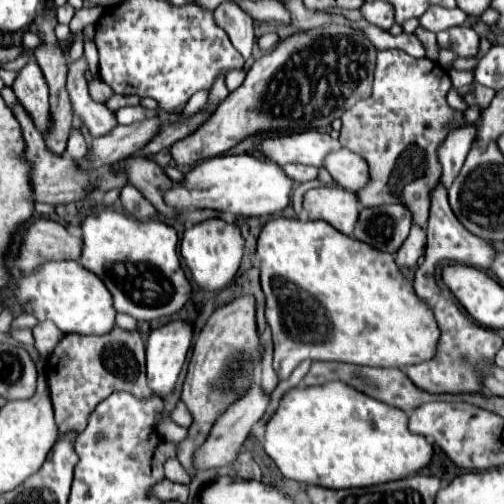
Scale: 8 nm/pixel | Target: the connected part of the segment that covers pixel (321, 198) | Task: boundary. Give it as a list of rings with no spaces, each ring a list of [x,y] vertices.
[[[316,187],[304,195],[304,209],[310,219],[322,219],[344,235],[352,235],[358,215],[358,195],[340,187]]]

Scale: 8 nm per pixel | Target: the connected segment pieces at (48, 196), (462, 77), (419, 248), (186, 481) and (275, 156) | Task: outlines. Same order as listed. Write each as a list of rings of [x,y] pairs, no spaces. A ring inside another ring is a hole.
[[[16,103],[14,107],[14,115],[22,127],[22,135],[24,135],[24,161],[30,167],[30,187],[32,187],[32,195],[34,195],[34,203],[50,203],[50,205],[58,205],[58,203],[70,203],[70,201],[80,201],[84,199],[84,185],[88,185],[88,181],[92,181],[90,177],[84,177],[84,173],[76,173],[76,177],[68,177],[68,173],[72,173],[72,159],[64,157],[64,155],[56,155],[56,153],[48,153],[48,147],[44,145],[42,133],[34,127],[32,119],[26,115],[24,107],[20,107],[20,103]]]
[[[450,69],[448,71],[450,79],[452,79],[452,85],[456,85],[456,89],[462,89],[466,85],[470,85],[474,81],[472,73],[470,71],[460,71],[460,69]]]
[[[412,227],[408,239],[400,247],[400,253],[396,253],[398,267],[408,267],[408,269],[416,267],[416,261],[424,253],[424,247],[426,247],[426,231]]]
[[[168,461],[166,465],[166,477],[174,483],[182,483],[182,485],[190,485],[190,477],[188,473],[184,473],[182,465],[178,461]]]
[[[306,131],[294,133],[278,139],[266,139],[260,145],[264,157],[286,165],[286,163],[302,163],[312,167],[324,167],[324,159],[328,153],[338,151],[342,145],[338,139],[332,139],[328,133]]]

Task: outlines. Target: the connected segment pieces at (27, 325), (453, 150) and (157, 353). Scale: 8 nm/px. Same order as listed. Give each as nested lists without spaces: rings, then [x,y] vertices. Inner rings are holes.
[[[22,313],[22,315],[18,315],[18,317],[12,321],[12,325],[10,325],[10,327],[12,327],[12,329],[32,329],[36,323],[38,323],[38,321],[36,321],[36,317]]]
[[[468,125],[468,129],[456,129],[456,133],[452,133],[452,137],[448,137],[448,141],[444,143],[444,149],[440,149],[440,163],[444,169],[440,183],[446,189],[450,189],[454,179],[458,177],[470,149],[472,149],[472,125]]]
[[[172,321],[150,333],[146,343],[146,375],[148,387],[160,397],[174,391],[190,343],[192,327],[184,321]]]

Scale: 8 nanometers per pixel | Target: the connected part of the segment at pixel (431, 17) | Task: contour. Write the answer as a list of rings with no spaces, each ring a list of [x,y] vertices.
[[[432,7],[428,9],[428,13],[424,13],[420,17],[420,27],[428,29],[432,33],[440,33],[446,31],[450,27],[462,25],[466,21],[466,13],[460,13],[460,9],[440,9],[440,7]]]

